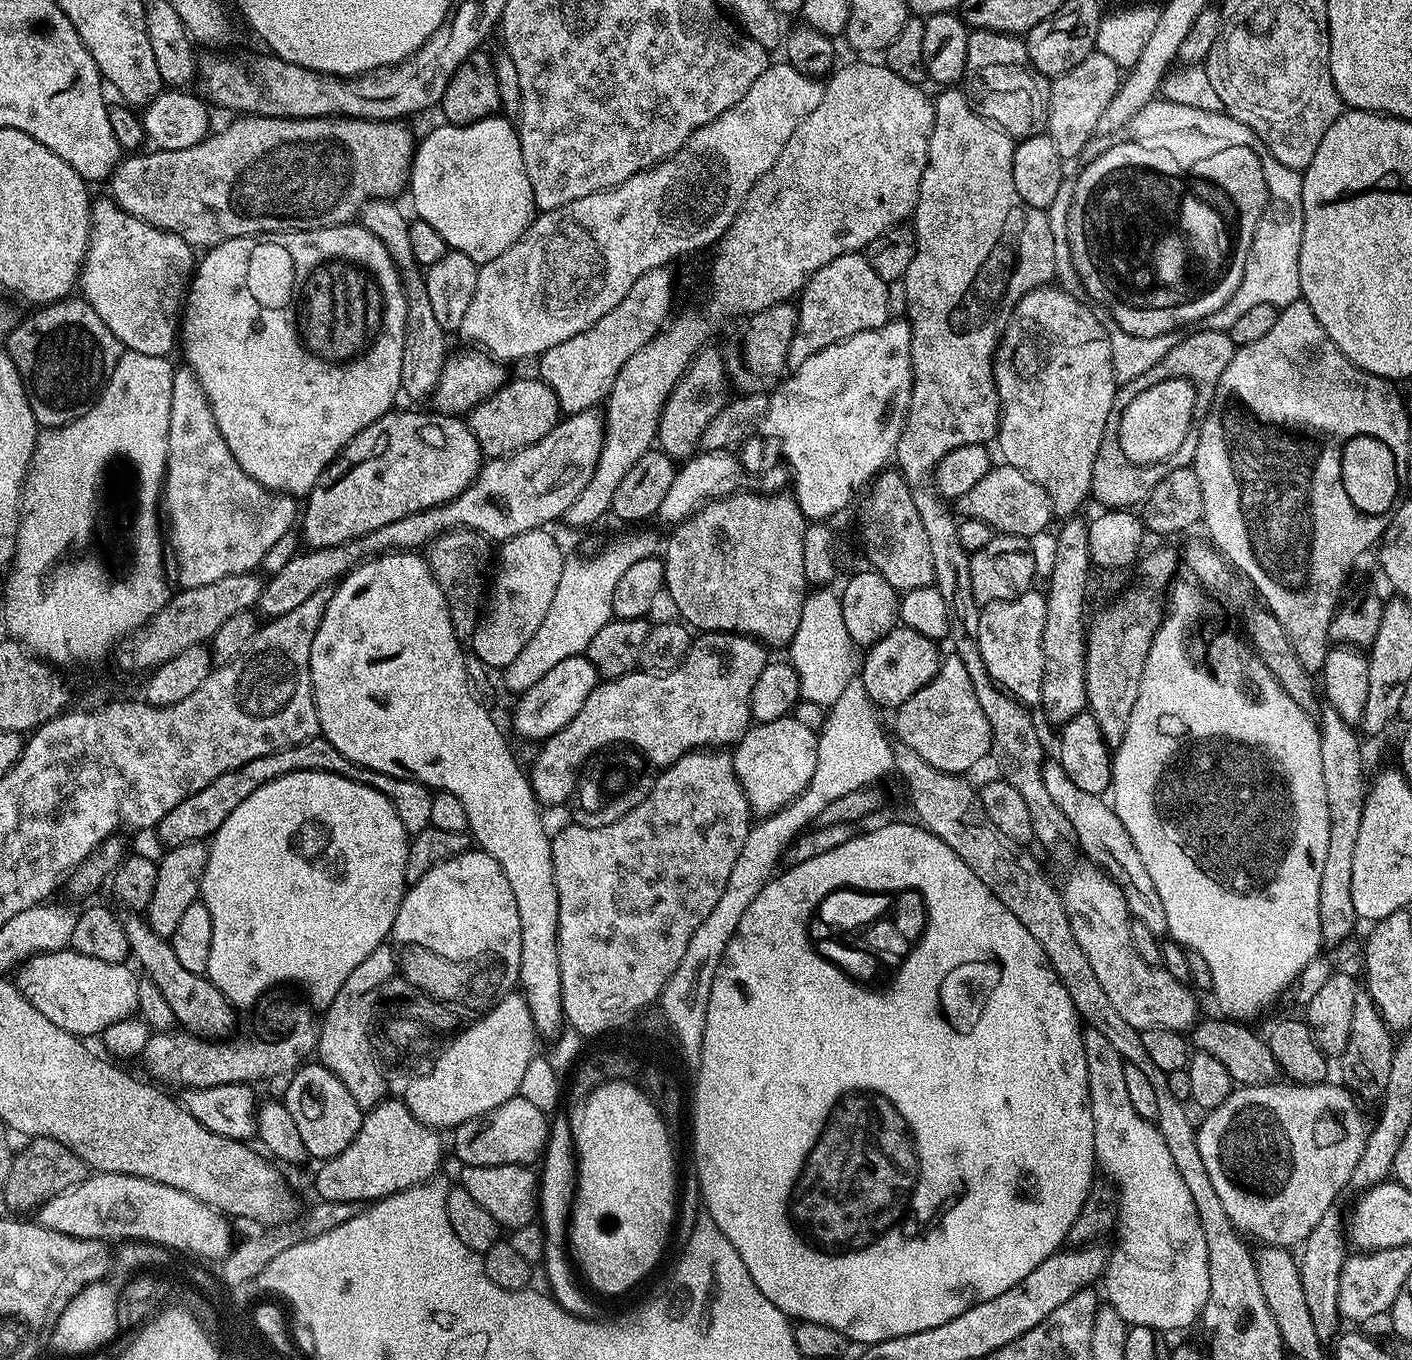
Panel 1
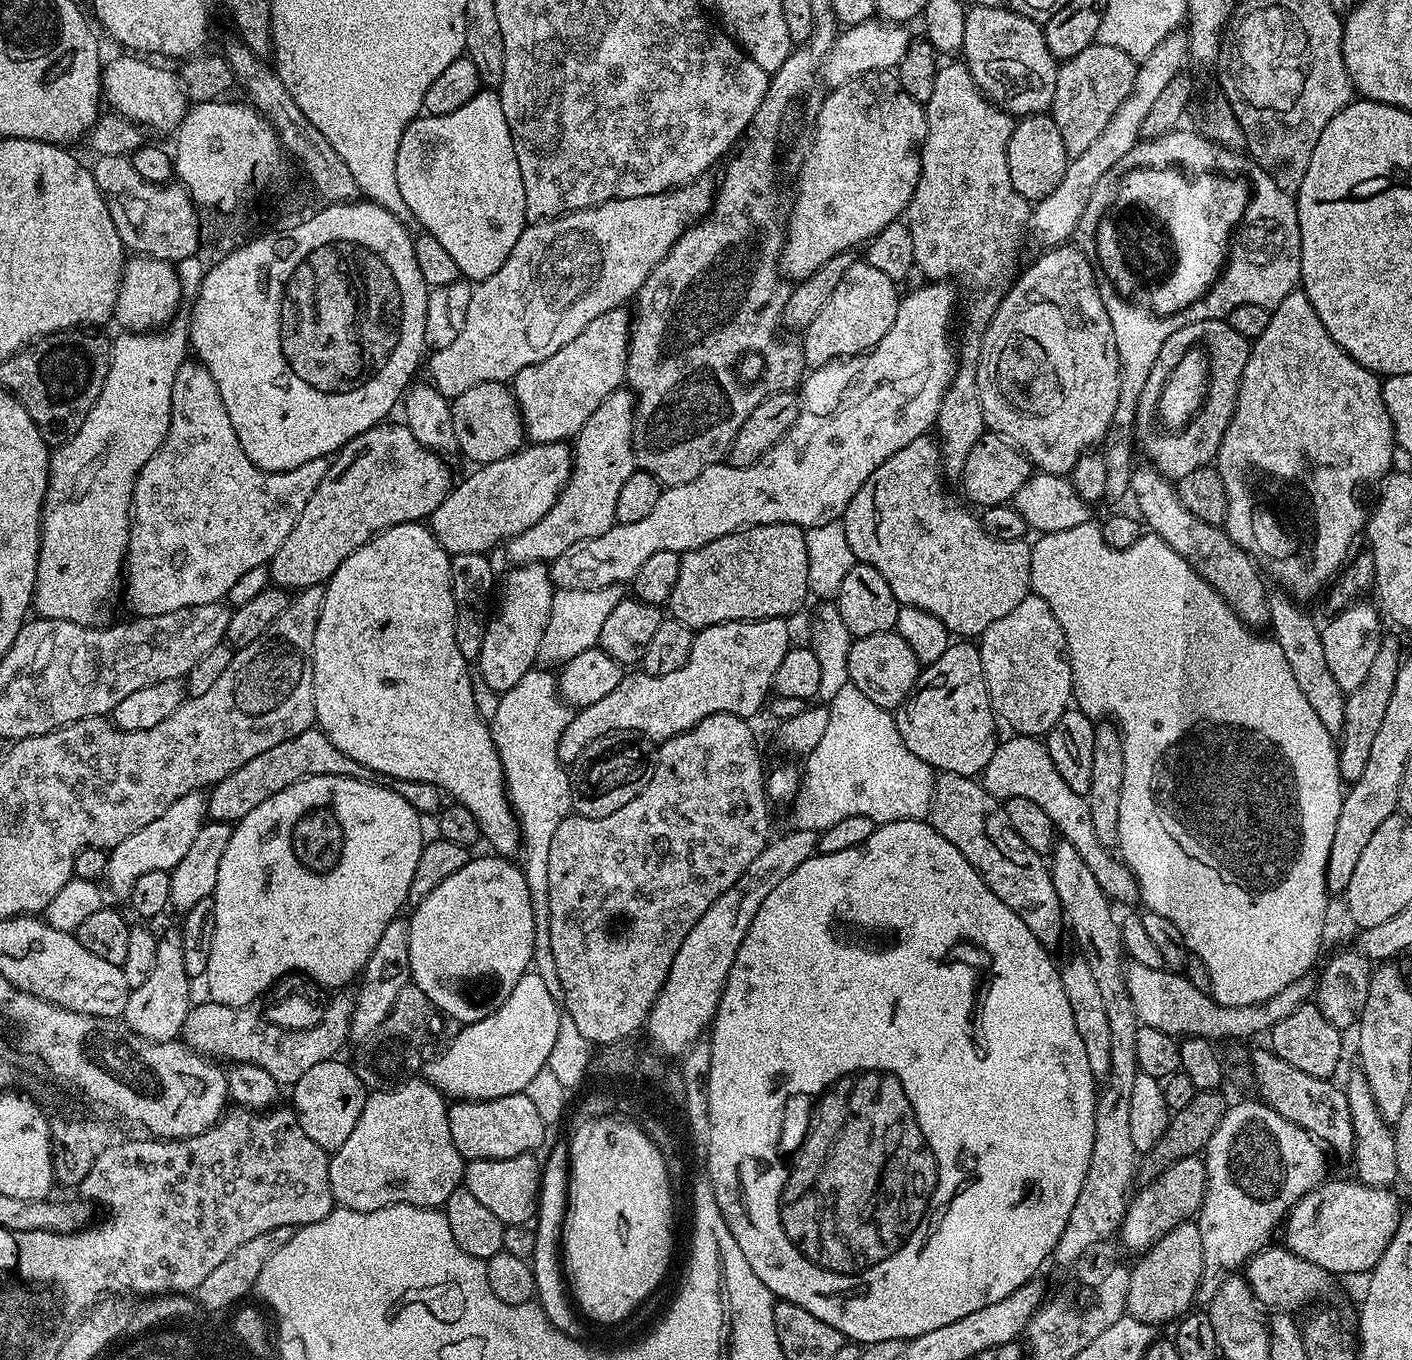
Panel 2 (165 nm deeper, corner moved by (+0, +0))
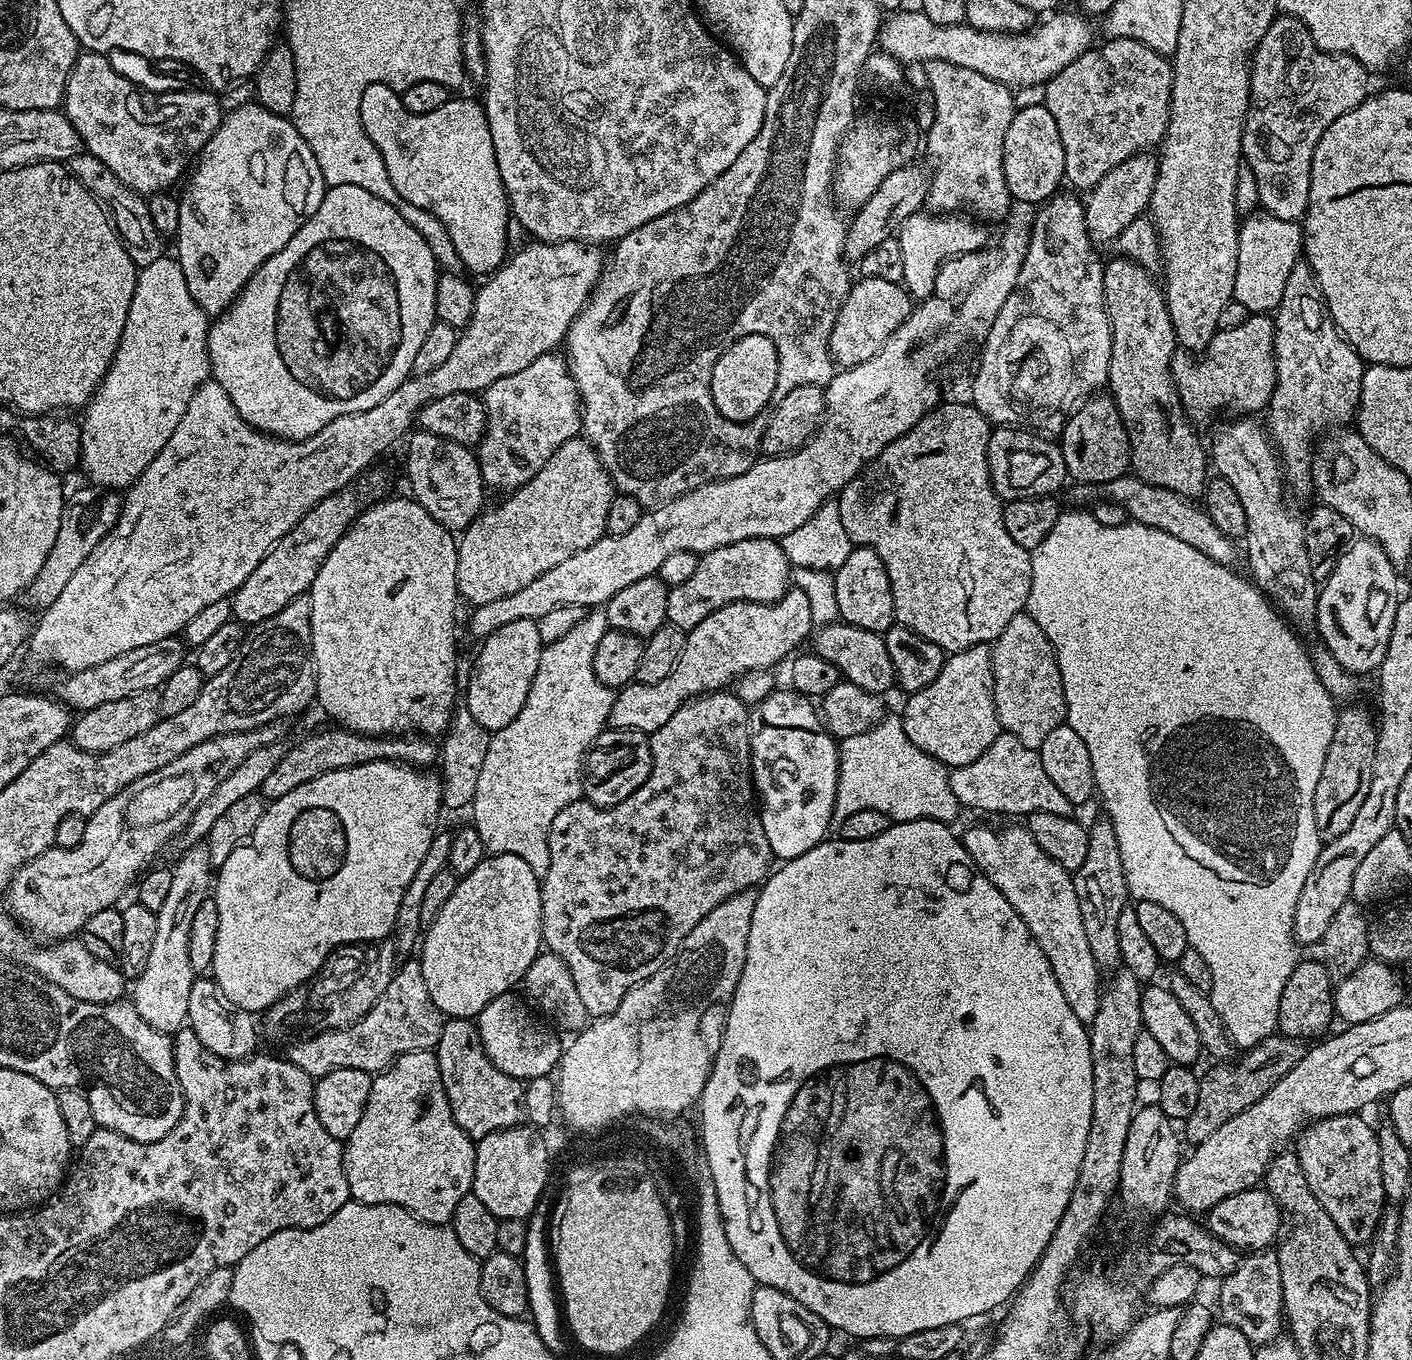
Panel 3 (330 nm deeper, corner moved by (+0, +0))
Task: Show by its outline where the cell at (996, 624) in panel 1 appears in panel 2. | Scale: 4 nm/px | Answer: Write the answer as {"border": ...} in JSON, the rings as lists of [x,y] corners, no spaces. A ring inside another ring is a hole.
{"border":[[[1029,594],[1025,600],[1018,602],[1018,606],[1014,606],[1014,610],[1010,610],[1010,614],[1002,614],[1002,618],[998,618],[998,622],[990,622],[990,626],[986,626],[986,630],[980,633],[978,637],[978,647],[980,649],[980,657],[982,658],[982,670],[984,671],[984,681],[988,687],[990,694],[990,702],[992,703],[992,711],[996,713],[1001,721],[1004,720],[1012,727],[1013,733],[1022,736],[1043,737],[1058,722],[1058,718],[1062,718],[1062,714],[1069,711],[1072,700],[1072,692],[1074,685],[1072,682],[1072,667],[1068,661],[1068,649],[1064,647],[1064,631],[1062,626],[1058,626],[1058,618],[1054,618],[1054,610],[1050,610],[1050,606],[1041,596]]]}

